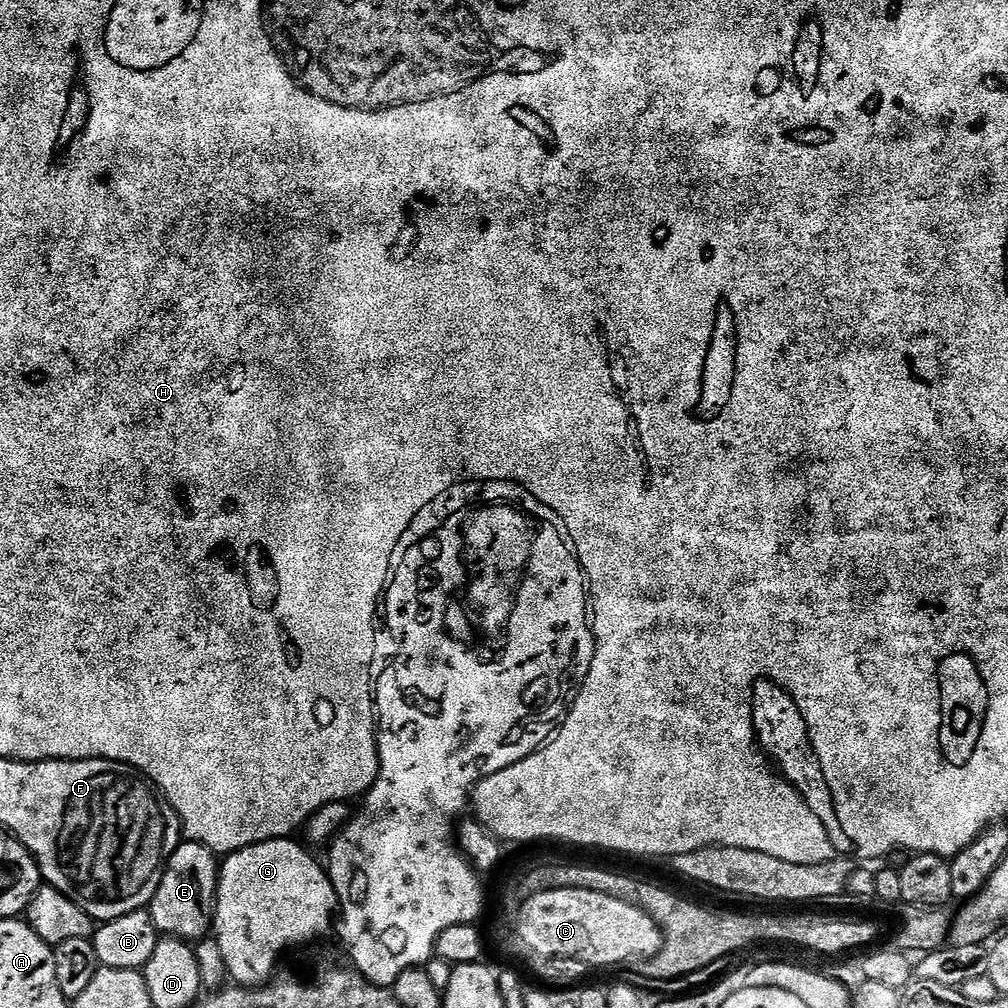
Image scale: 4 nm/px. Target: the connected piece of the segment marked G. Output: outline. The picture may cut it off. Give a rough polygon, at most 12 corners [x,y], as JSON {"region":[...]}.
{"region":[[295,839],[227,853],[214,937],[259,988],[338,901]]}

